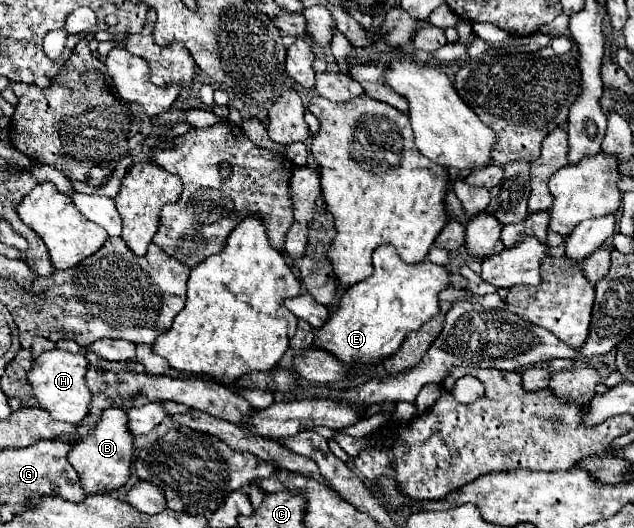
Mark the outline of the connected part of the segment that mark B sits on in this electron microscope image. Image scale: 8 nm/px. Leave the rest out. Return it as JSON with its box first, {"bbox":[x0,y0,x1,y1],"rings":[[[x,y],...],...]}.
{"bbox":[69,408,133,494],"rings":[[[107,408],[103,410],[99,422],[95,424],[95,428],[89,432],[89,436],[81,442],[77,442],[73,446],[73,450],[69,452],[69,462],[73,464],[73,468],[79,478],[81,484],[85,488],[87,494],[99,494],[105,490],[115,490],[121,488],[131,474],[131,460],[133,460],[133,434],[127,428],[129,420],[127,420],[127,410],[125,408]]]}

